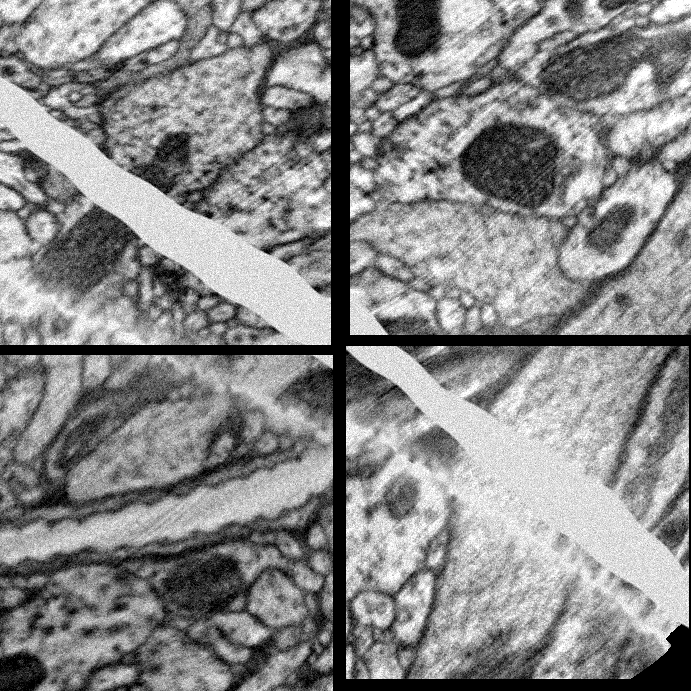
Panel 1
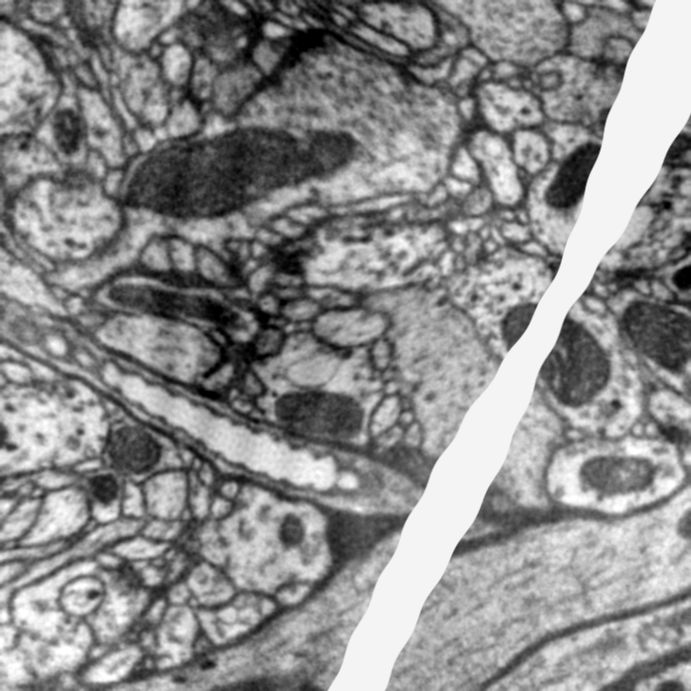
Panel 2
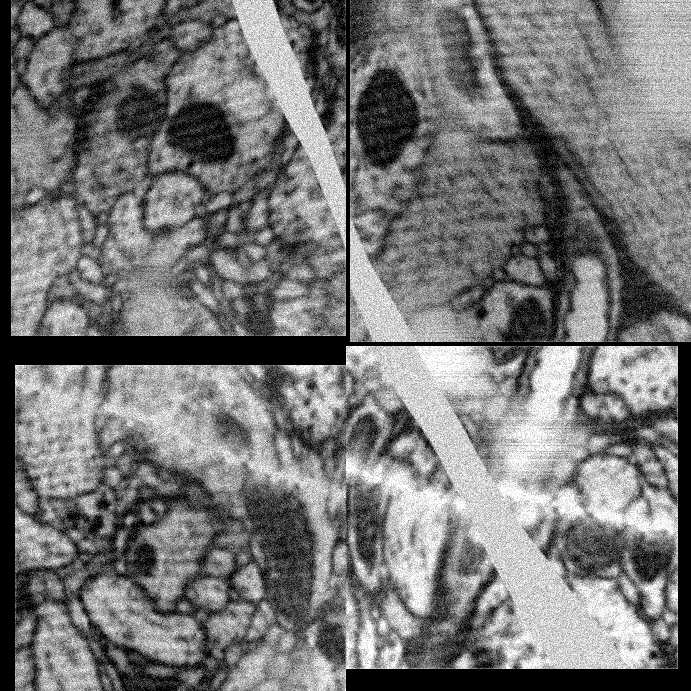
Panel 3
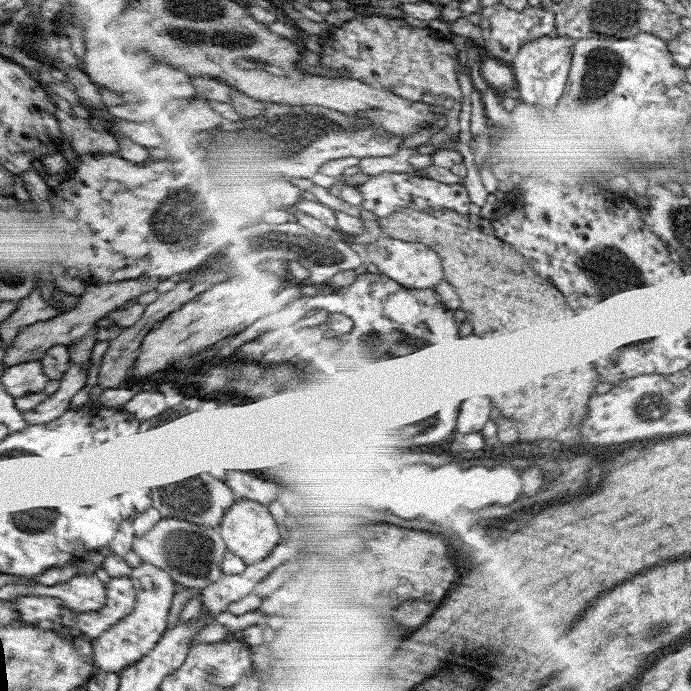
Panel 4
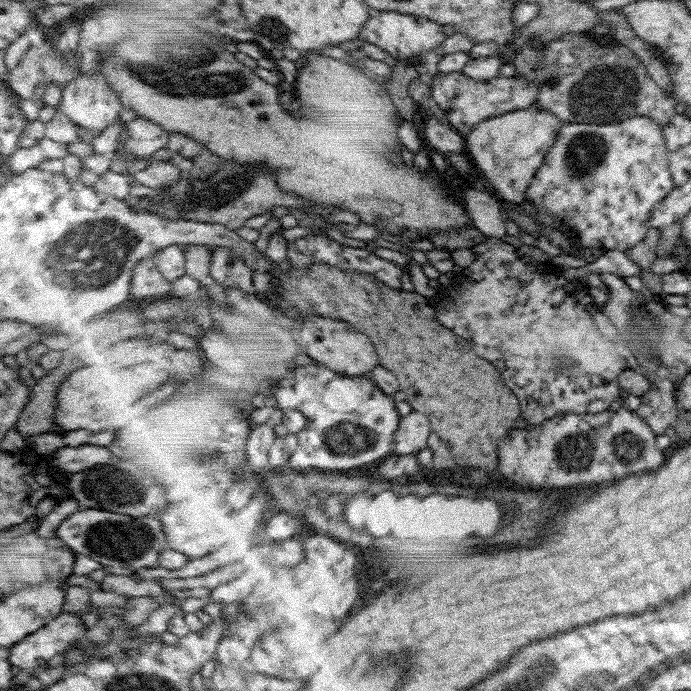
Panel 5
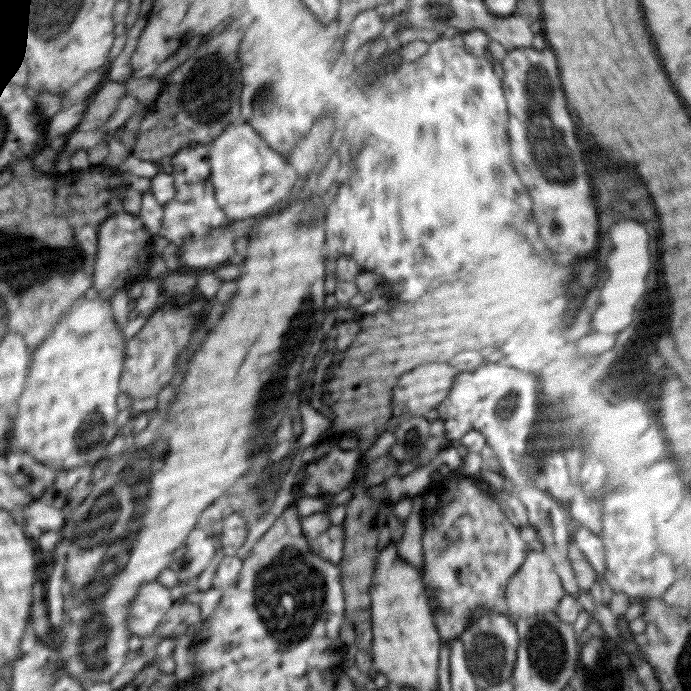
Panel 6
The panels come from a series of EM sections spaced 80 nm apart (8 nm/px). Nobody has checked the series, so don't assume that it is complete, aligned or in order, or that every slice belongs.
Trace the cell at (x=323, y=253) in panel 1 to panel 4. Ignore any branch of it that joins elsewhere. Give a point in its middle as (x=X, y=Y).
(x=414, y=264)

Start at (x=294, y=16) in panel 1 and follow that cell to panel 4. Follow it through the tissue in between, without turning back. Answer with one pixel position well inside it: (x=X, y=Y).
(x=504, y=34)

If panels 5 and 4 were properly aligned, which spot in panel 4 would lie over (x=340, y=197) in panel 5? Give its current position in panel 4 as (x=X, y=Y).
(x=401, y=138)

